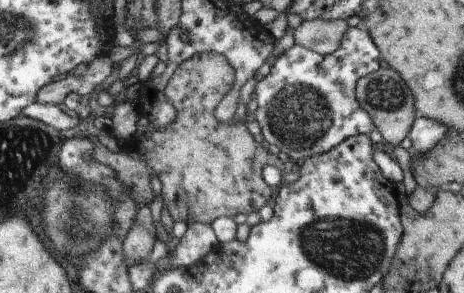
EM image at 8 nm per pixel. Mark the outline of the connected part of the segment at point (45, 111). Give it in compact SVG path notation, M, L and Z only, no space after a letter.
M33 102L25 106L20 114L34 121L46 124L58 130L59 133L62 130L71 130L71 128L75 128L77 124L84 123L78 116L69 116L69 114L61 111L57 105L51 103L42 105Z

